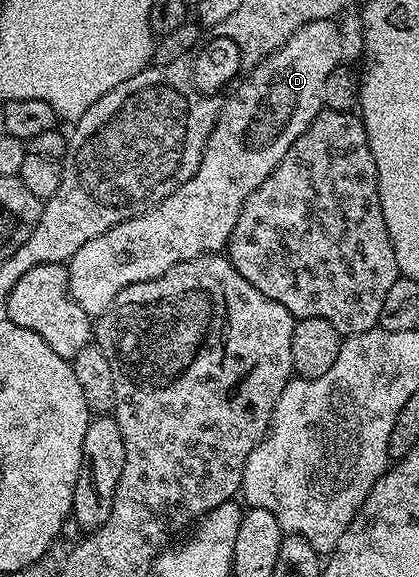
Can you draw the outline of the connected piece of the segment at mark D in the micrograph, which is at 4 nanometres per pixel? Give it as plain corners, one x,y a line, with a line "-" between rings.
332,18
303,24
275,52
262,58
258,66
250,69
236,83
237,91
224,99
195,176
187,180
187,184
175,188
175,192
171,192
171,196
164,198
155,208
131,220
123,220
123,224
115,224
115,228
103,232
103,236
95,236
95,240
87,240
87,244
75,252
75,256
67,263
68,288
69,295
75,304
79,304
79,308
83,308
83,312
90,316
105,314
123,288
155,280
175,264
183,264
201,254
215,254
228,247
235,220
239,220
239,212
247,196
251,196
251,192
255,192
255,188
259,188
259,184
271,176
279,160
287,156
291,144
295,144
303,132
307,132
315,116
325,106
323,88
327,84
327,76
331,76
331,72
335,72
335,68
343,62
341,34
337,31
337,24

